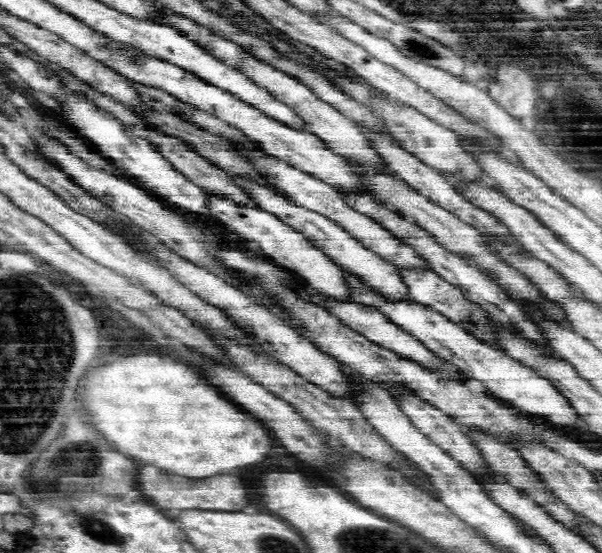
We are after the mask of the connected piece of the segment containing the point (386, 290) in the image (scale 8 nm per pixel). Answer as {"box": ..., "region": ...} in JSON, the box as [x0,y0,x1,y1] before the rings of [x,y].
{"box":[233,175,414,303],"region":[[[233,175],[233,177],[237,182],[244,184],[254,198],[258,198],[255,201],[260,204],[261,208],[264,208],[265,212],[275,215],[282,222],[289,224],[294,230],[301,232],[314,246],[321,247],[348,275],[354,275],[360,283],[368,286],[370,291],[374,291],[382,301],[414,303],[413,298],[410,296],[410,287],[405,281],[401,270],[366,248],[357,238],[354,238],[349,232],[346,232],[340,225],[322,214],[286,201],[282,195],[250,183],[250,181],[242,179],[240,175]]]}

